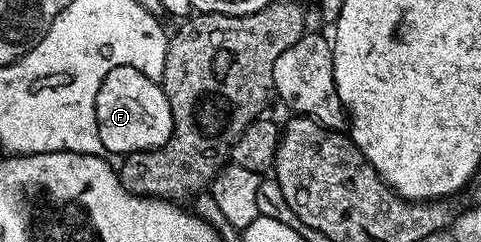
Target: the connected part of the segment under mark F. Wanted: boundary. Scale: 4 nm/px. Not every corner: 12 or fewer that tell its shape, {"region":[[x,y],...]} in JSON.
{"region":[[114,67],[96,100],[110,154],[146,153],[172,138],[159,80]]}

